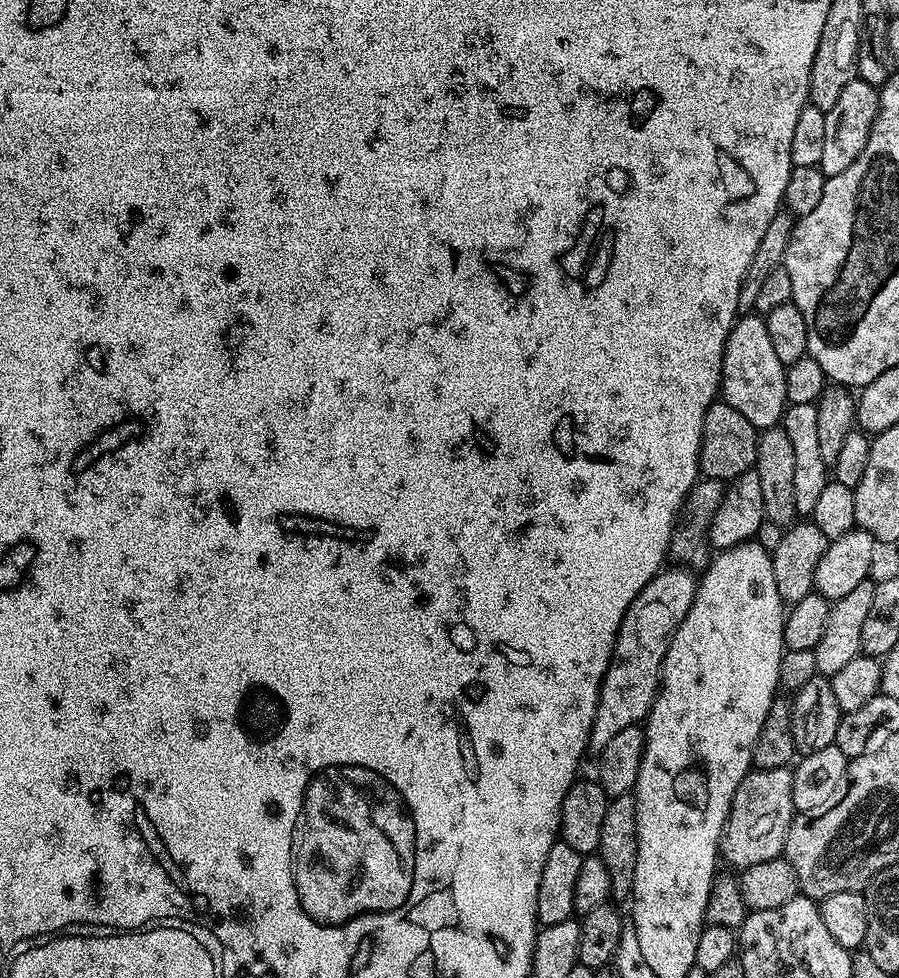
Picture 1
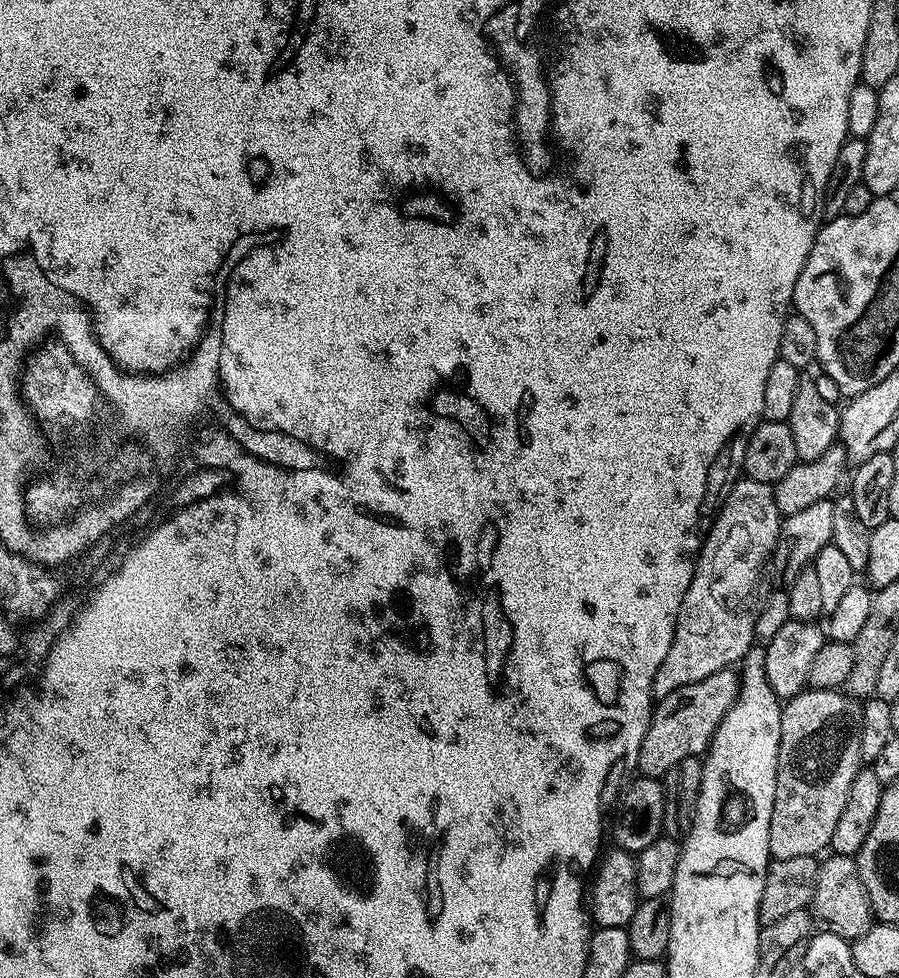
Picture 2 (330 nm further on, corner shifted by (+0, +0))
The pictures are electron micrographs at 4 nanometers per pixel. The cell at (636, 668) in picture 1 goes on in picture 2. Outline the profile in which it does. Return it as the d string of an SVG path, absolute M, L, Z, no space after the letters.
M737 479L696 557L694 578L678 613L674 642L654 678L653 697L665 696L682 686L702 682L702 678L710 678L718 670L739 665L753 651L760 579L764 576L764 567L767 564L769 567L773 559L781 523L773 485Z

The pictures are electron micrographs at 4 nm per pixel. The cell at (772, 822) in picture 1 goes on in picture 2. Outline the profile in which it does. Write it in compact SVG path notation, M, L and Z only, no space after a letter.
M813 688L799 692L797 696L790 697L780 710L780 741L778 742L778 774L776 775L776 789L774 790L774 810L770 818L770 846L768 855L772 860L785 860L786 858L802 858L803 856L816 856L823 848L827 849L834 838L834 826L838 826L838 817L846 806L846 798L850 798L850 786L854 786L854 778L860 773L862 761L860 759L860 713L862 704L859 699L845 694L840 690L830 688Z

